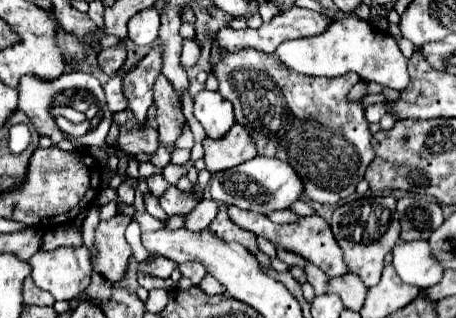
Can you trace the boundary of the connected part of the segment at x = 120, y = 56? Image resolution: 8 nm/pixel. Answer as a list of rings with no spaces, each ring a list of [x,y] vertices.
[[[118,42],[116,46],[98,52],[98,66],[108,76],[114,76],[124,66],[124,62],[126,62],[126,46],[124,46],[124,42]]]

